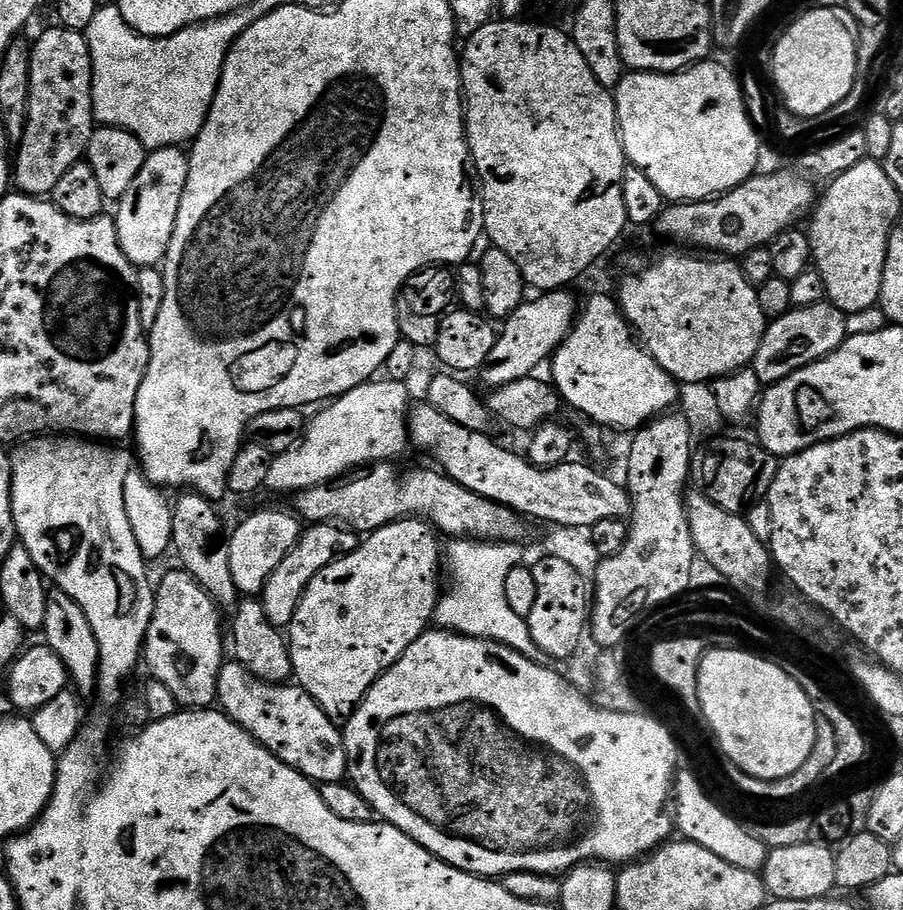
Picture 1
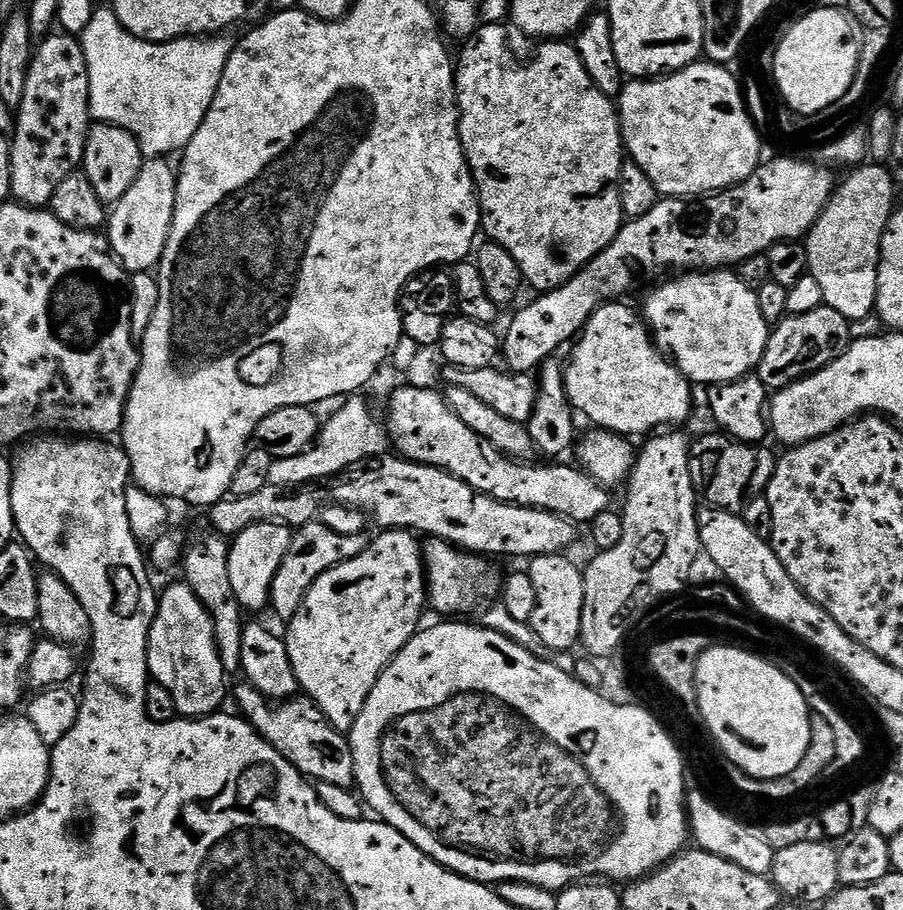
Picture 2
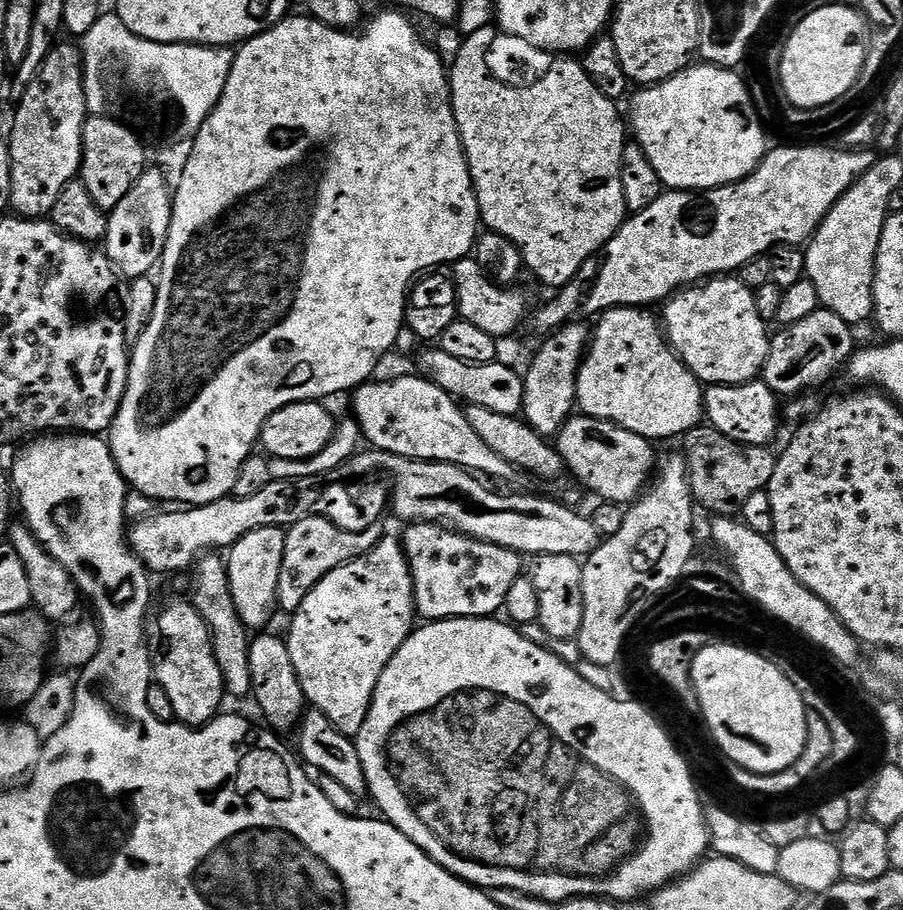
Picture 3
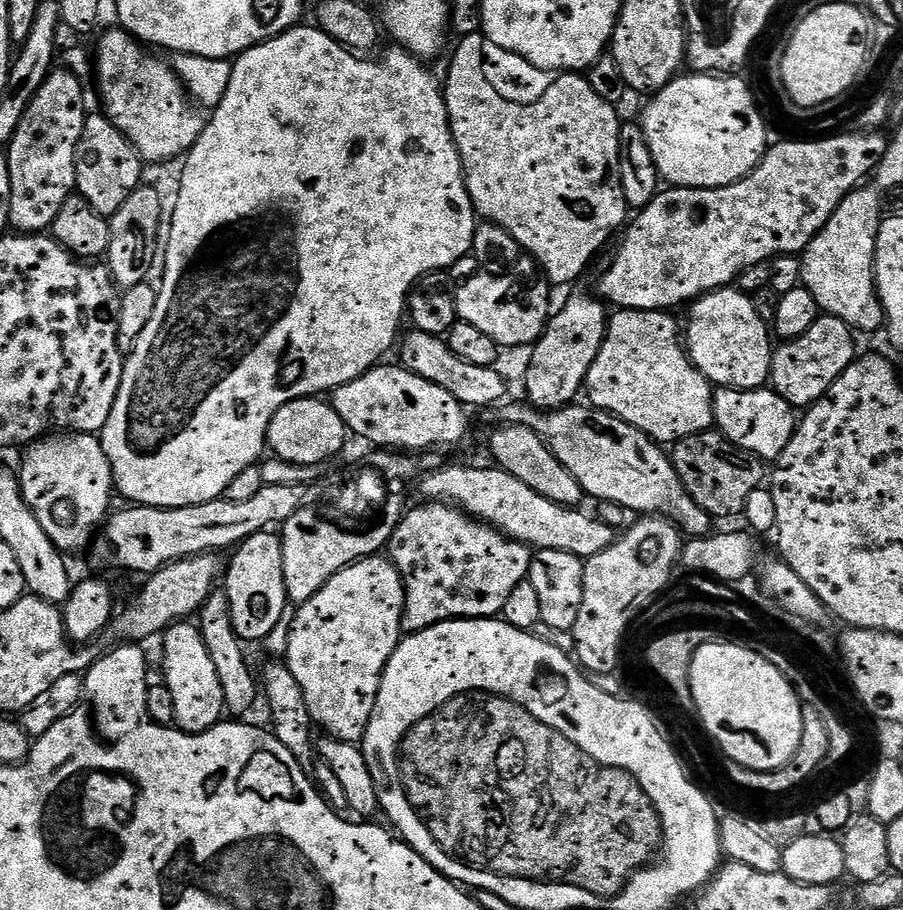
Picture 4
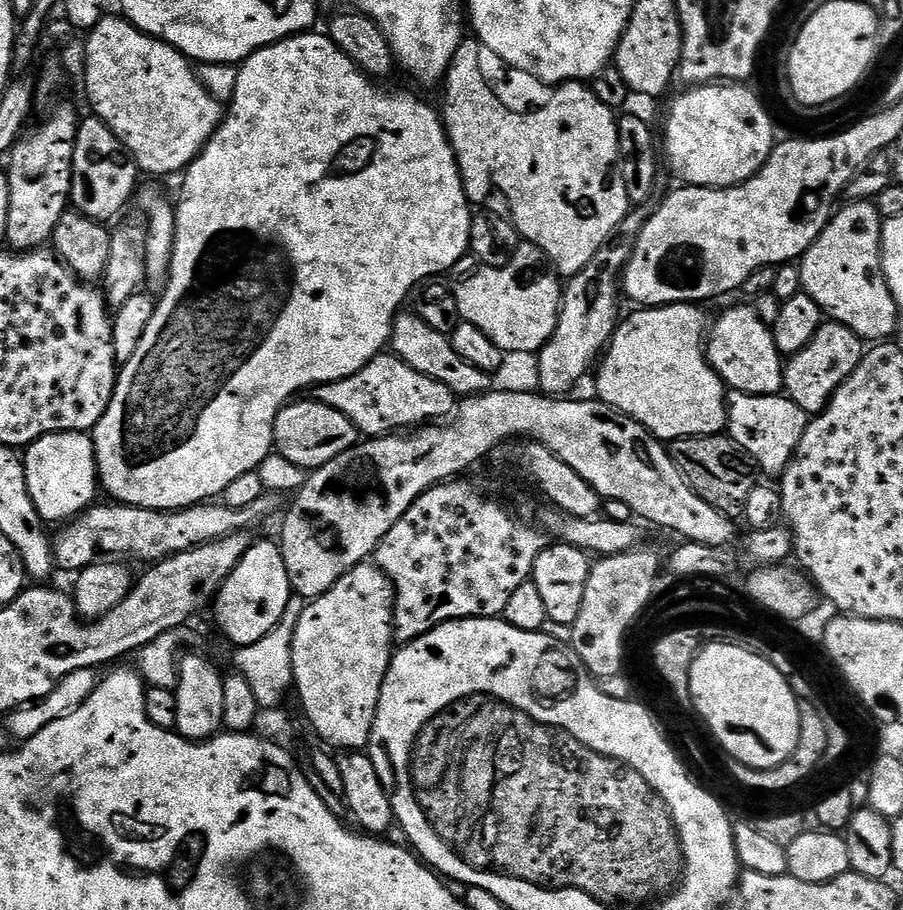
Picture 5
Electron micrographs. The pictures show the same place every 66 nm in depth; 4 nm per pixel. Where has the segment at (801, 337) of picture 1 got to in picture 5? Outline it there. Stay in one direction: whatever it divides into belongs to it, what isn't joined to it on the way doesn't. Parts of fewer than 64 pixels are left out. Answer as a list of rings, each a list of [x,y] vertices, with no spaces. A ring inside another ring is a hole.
[[[835,322],[821,323],[820,329],[806,342],[806,346],[787,357],[784,366],[783,391],[802,410],[809,414],[819,414],[832,401],[832,395],[854,374],[858,362],[862,362],[866,351],[865,341],[854,330]]]

